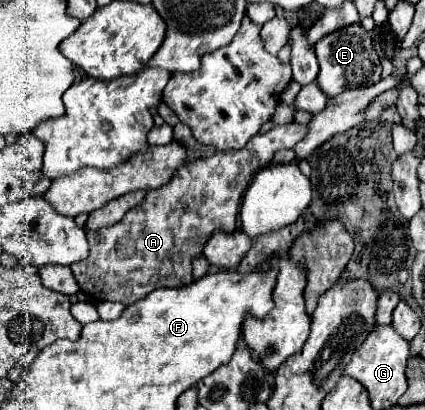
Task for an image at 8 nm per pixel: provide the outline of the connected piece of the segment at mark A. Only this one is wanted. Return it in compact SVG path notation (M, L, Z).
M289 122L257 134L239 152L217 152L209 158L183 164L167 184L147 190L145 200L131 208L123 220L101 228L99 234L89 230L89 258L77 264L77 268L71 264L81 292L93 302L113 300L129 306L157 288L191 284L193 258L203 252L215 230L235 230L241 198L255 174L271 164L275 152L293 148L305 134L307 124Z

